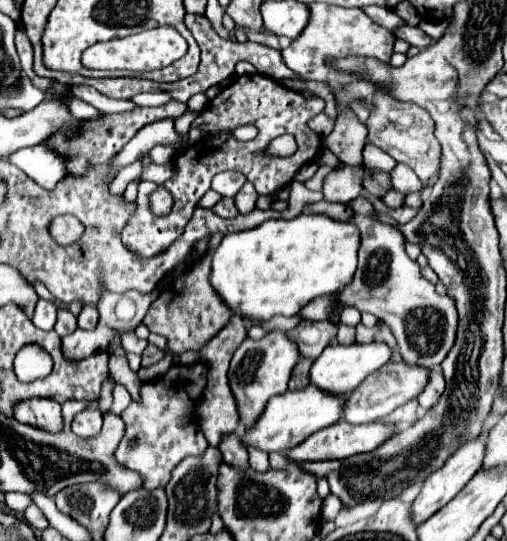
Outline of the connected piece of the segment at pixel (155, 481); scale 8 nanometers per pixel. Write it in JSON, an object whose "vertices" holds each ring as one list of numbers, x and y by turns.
{"vertices":[[205,363,175,365,153,381,145,381,139,387,139,401,131,401,121,413,125,421,125,435,115,451,117,463,137,471,145,479,147,489,165,487,171,471,189,455,203,455,209,447,203,429,191,419,191,405,205,391]]}

